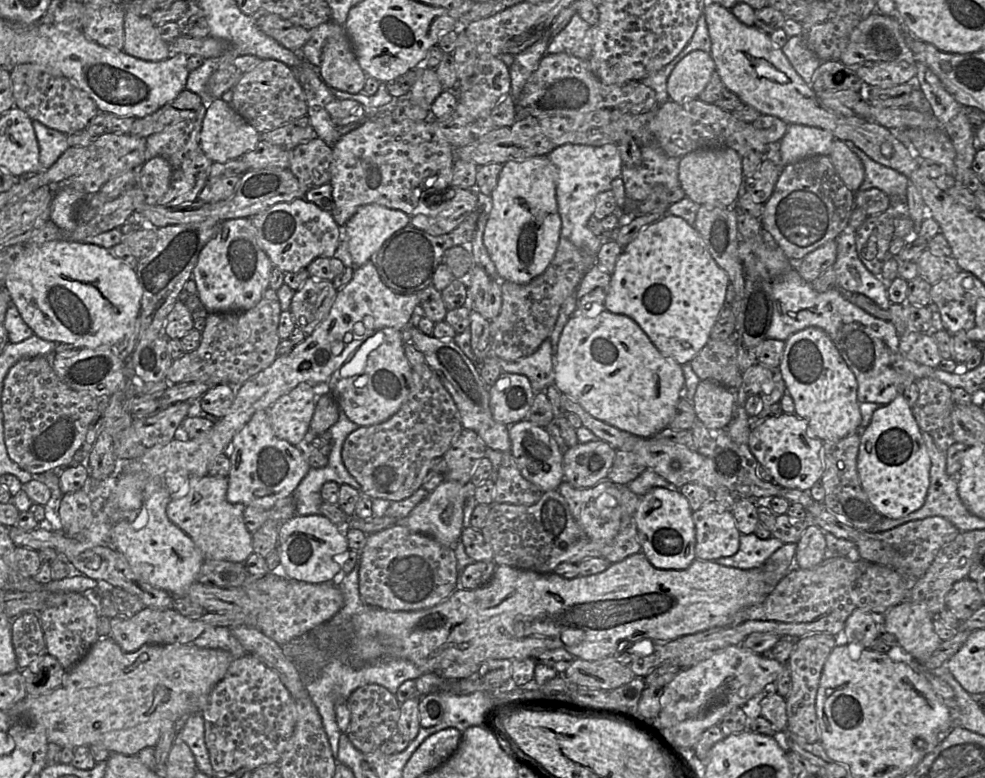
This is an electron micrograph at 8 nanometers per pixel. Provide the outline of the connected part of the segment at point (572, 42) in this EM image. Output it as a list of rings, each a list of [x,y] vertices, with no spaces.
[[[576,13],[559,33],[553,36],[546,54],[566,53],[588,61],[591,56],[591,26]]]

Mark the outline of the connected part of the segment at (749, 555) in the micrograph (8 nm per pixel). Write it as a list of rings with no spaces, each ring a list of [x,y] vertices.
[[[754,533],[741,534],[739,550],[733,556],[715,559],[716,563],[743,570],[762,567],[783,542],[777,538],[760,539]]]

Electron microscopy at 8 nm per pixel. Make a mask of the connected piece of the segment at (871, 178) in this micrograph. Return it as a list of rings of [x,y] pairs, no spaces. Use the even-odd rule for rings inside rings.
[[[845,142],[845,144],[858,155],[865,168],[865,177],[859,190],[878,188],[890,198],[891,205],[906,203],[906,191],[909,184],[906,176],[875,162],[853,143]]]

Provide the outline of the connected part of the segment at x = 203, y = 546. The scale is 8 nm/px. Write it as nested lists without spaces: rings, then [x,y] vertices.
[[[192,476],[188,486],[186,495],[172,499],[168,504],[166,512],[169,520],[194,541],[205,560],[245,563],[254,553],[252,533],[244,522],[246,506],[241,503],[232,504],[227,500],[228,478]]]

